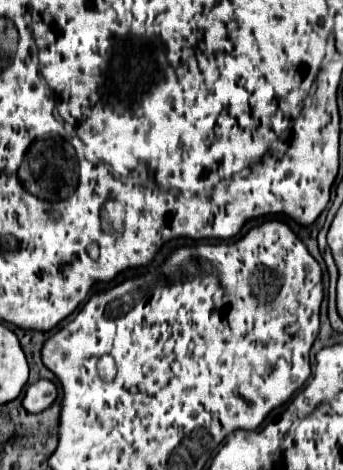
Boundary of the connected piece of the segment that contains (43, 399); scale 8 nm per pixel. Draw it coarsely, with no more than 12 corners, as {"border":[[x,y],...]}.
{"border":[[49,380],[27,386],[21,406],[27,412],[43,412],[57,398]]}

